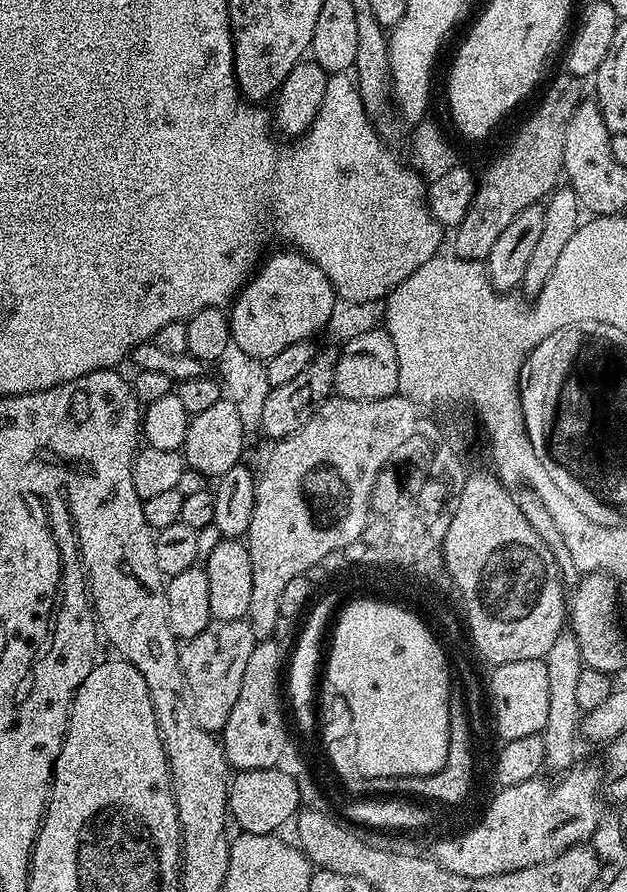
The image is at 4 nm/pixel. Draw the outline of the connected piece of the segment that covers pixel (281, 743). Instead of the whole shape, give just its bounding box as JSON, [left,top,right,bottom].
[220,638,288,771]

